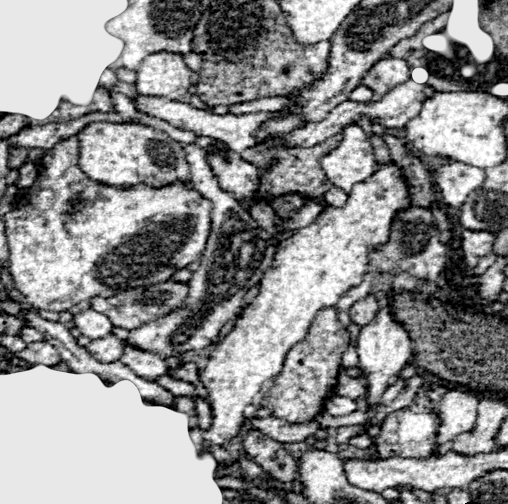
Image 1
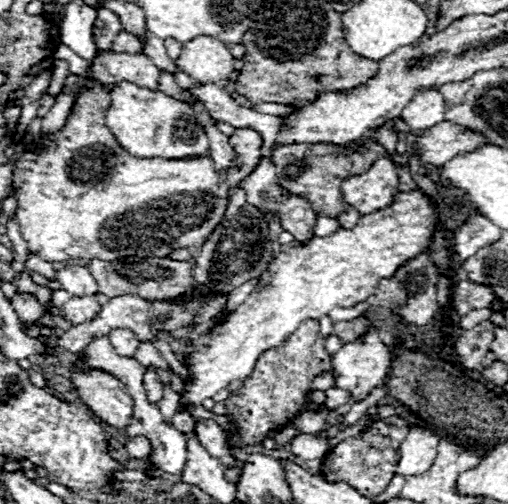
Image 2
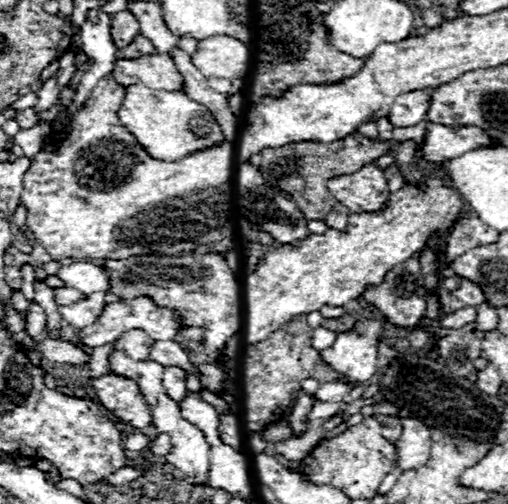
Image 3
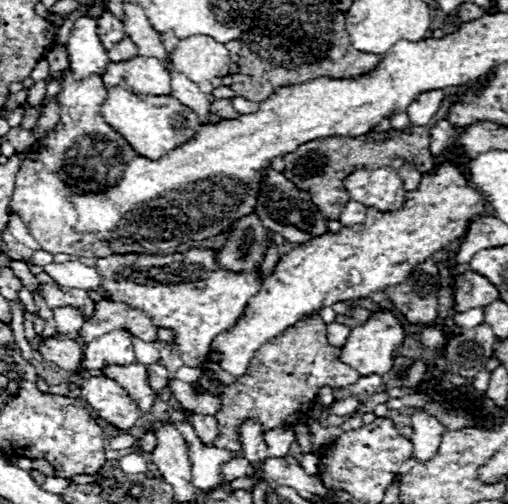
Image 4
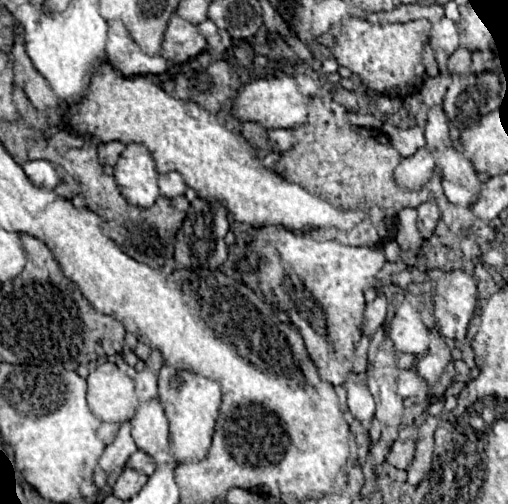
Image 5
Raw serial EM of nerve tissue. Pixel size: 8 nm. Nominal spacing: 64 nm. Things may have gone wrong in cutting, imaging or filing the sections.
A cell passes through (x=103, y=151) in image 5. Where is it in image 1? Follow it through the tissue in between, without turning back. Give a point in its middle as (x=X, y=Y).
(x=382, y=151)

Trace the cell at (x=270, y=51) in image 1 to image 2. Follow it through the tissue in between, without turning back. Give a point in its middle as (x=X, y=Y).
(x=296, y=48)

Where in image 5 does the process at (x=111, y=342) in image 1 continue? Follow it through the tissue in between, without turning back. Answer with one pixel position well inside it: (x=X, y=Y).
(x=408, y=384)

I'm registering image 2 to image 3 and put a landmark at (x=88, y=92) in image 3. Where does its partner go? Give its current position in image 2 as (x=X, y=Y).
(x=74, y=92)

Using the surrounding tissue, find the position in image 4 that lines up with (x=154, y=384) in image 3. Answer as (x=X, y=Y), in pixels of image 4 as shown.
(x=136, y=384)

